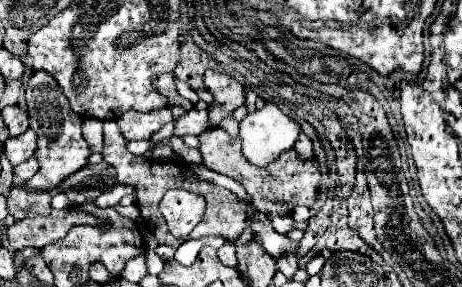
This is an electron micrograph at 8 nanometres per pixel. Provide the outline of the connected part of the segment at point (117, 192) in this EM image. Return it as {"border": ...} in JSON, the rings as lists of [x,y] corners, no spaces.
{"border":[[[116,184],[112,190],[104,192],[104,194],[102,194],[98,200],[94,200],[94,202],[96,202],[98,208],[108,208],[108,206],[118,204],[120,198],[126,196],[126,194],[134,194],[134,188],[132,188],[132,186],[124,186],[124,184]]]}

